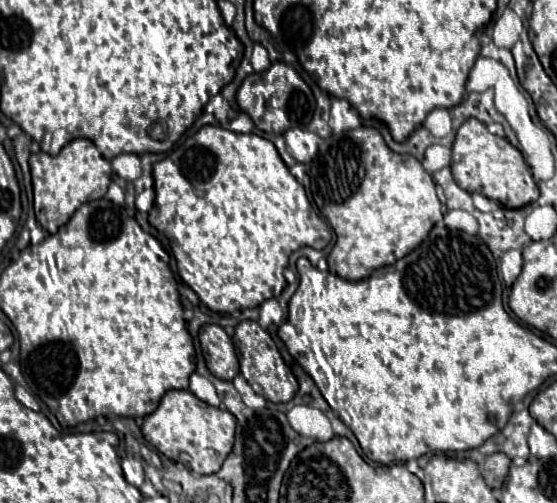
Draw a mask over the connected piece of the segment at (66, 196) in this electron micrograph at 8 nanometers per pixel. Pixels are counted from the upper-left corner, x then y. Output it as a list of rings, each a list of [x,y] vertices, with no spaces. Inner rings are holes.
[[[74,139],[54,157],[44,151],[30,155],[30,171],[34,213],[39,225],[48,234],[55,234],[64,223],[68,223],[82,203],[104,197],[112,177],[110,163],[100,155],[90,139]]]

